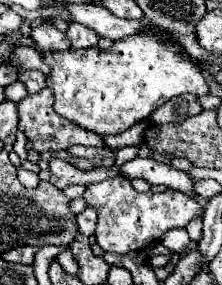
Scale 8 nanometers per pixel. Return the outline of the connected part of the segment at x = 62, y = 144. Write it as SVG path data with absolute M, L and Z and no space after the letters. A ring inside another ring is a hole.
M48 88L40 90L38 94L30 94L22 102L18 102L18 116L20 116L18 128L24 130L26 138L34 144L34 150L38 150L42 154L46 150L66 150L68 146L74 146L74 144L104 146L104 140L100 134L88 132L84 128L76 128L76 124L72 124L70 120L64 120L60 114L56 114L52 104L54 104L54 94Z

